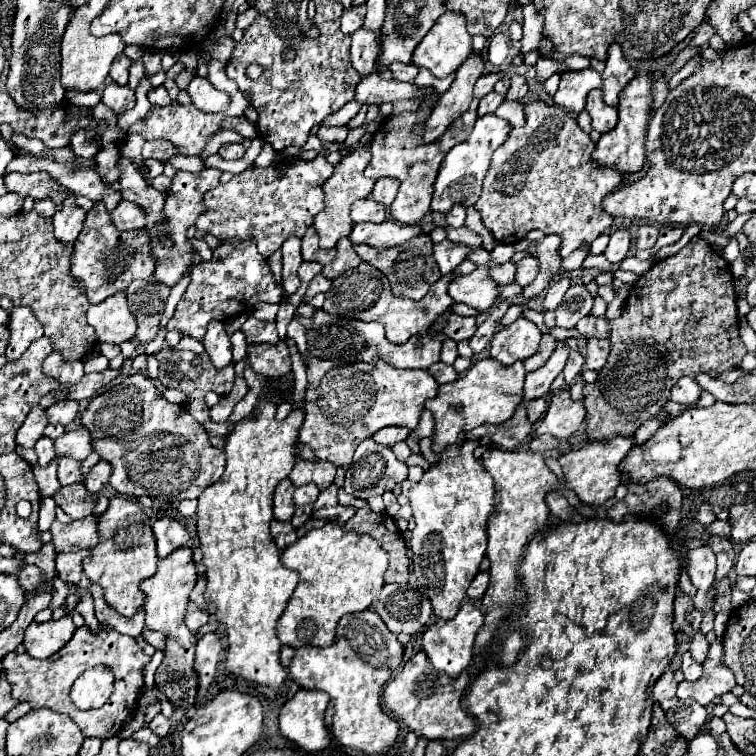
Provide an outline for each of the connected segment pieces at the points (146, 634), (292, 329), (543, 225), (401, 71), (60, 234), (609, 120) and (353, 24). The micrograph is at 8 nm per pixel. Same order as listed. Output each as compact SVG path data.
M143 630L143 638L145 638L145 642L147 644L151 644L155 650L163 650L163 646L165 646L165 638L163 638L163 634L159 634L159 632L153 632L153 630Z
M291 320L289 328L287 328L287 336L289 336L289 338L293 338L293 340L295 340L295 344L297 344L297 348L299 348L303 354L307 354L307 356L309 356L307 346L305 346L305 342L307 342L305 332L307 332L307 328L305 328L299 320Z
M531 102L525 106L525 116L527 124L521 128L513 128L503 146L493 152L493 162L485 176L483 192L475 204L475 210L479 212L485 228L491 230L491 234L499 242L517 244L531 230L537 228L545 234L557 234L561 238L559 254L567 258L575 248L591 244L597 236L609 230L613 218L603 210L601 200L621 182L623 176L619 176L615 170L597 168L595 162L591 162L591 152L595 150L595 144L591 142L589 134L585 134L577 126L577 120L567 110L547 106L545 102Z
M393 62L389 66L389 70L393 72L393 78L399 80L399 82L411 82L417 76L417 72L419 72L417 66L413 66L413 64L401 64L401 62Z
M69 194L67 200L61 204L61 208L53 216L55 224L55 238L63 244L73 244L83 230L85 222L85 210L75 204L75 196Z
M591 90L589 92L587 112L593 120L593 130L597 130L599 134L605 134L605 132L613 130L613 126L617 124L617 108L611 108L603 102L601 90Z
M353 6L351 10L345 10L341 16L343 34L351 36L355 30L359 30L363 26L363 18L365 18L365 6Z

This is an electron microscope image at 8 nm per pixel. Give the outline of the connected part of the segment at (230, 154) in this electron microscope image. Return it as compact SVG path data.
M223 144L221 148L219 148L219 156L223 158L223 160L237 160L237 158L241 158L245 154L245 146L243 144Z

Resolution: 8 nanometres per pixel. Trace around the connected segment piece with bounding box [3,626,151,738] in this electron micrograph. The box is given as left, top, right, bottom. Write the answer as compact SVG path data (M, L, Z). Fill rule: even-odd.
M87 626L77 628L73 638L51 658L45 660L35 660L27 654L17 654L11 652L3 658L3 668L7 670L7 680L13 690L13 698L19 702L29 702L33 708L51 708L55 712L67 714L71 720L77 722L81 732L89 736L99 736L99 738L113 738L121 730L123 722L127 716L131 716L137 710L137 696L139 688L143 684L143 666L151 658L141 650L141 646L125 634L119 634L111 628L101 628L97 634L91 634ZM97 664L109 664L109 668L115 674L115 690L109 702L97 710L77 710L69 698L73 682L91 666Z

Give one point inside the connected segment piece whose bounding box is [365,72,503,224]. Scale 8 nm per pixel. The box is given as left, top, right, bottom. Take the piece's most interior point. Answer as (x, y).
(398, 150)

